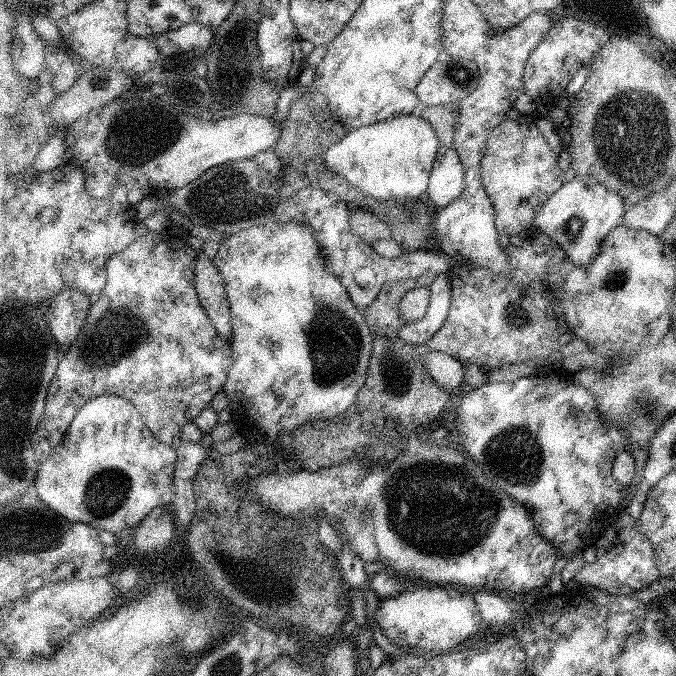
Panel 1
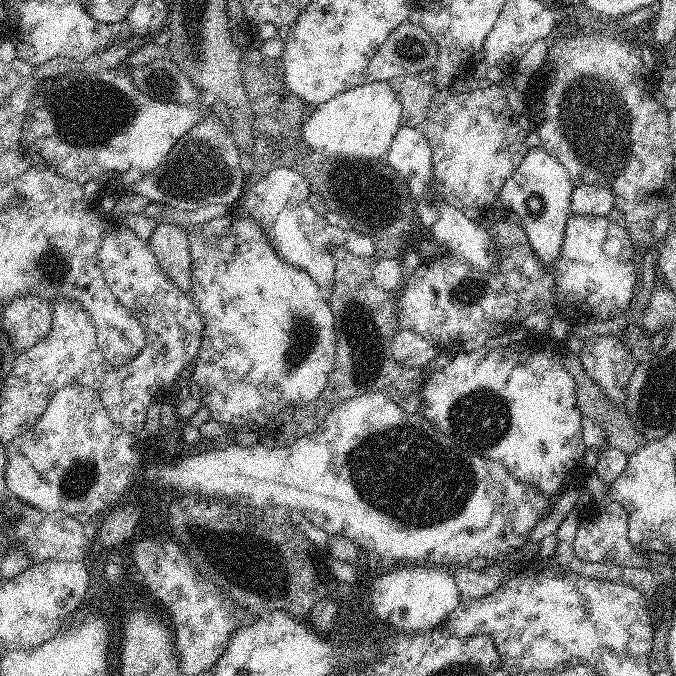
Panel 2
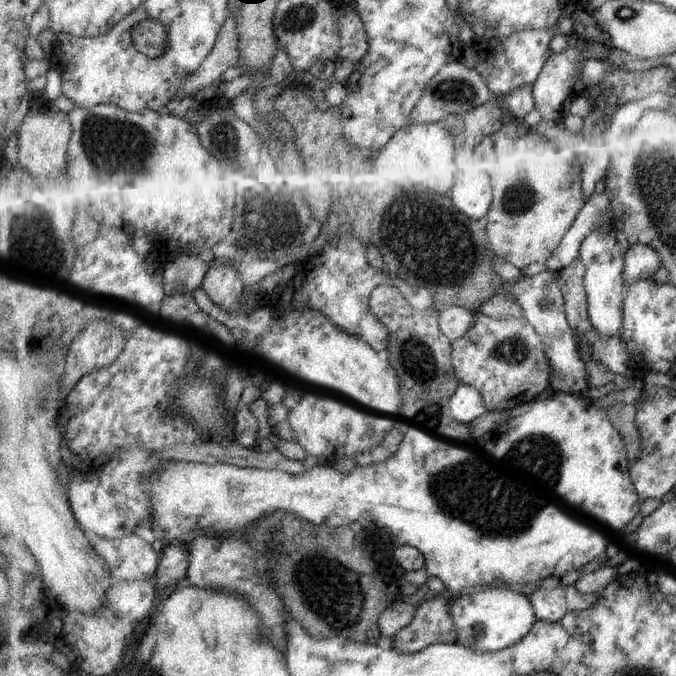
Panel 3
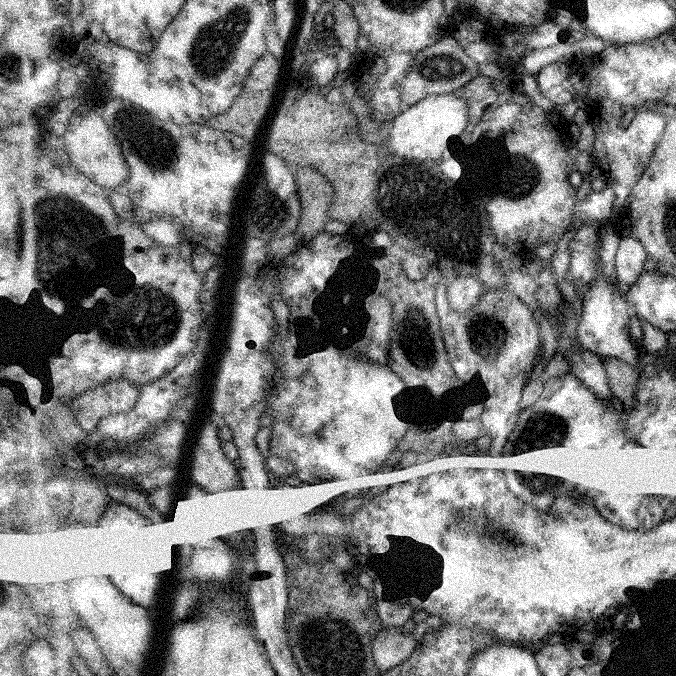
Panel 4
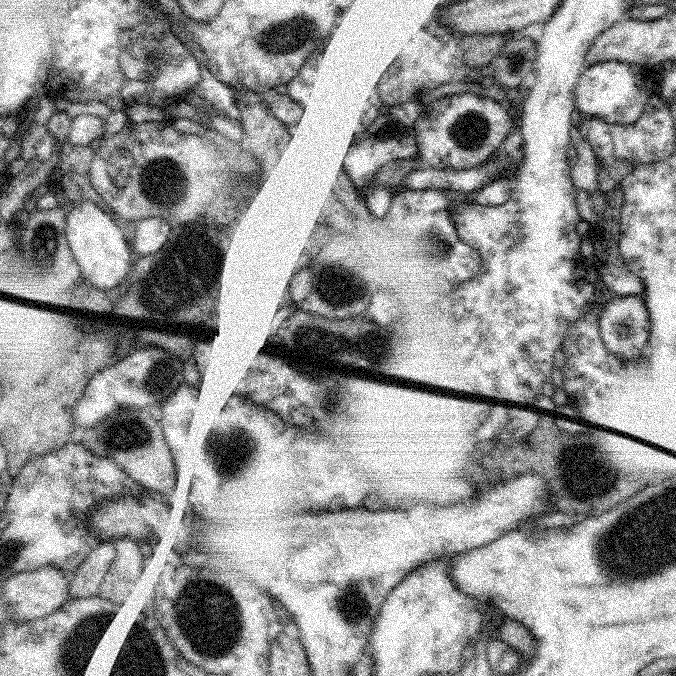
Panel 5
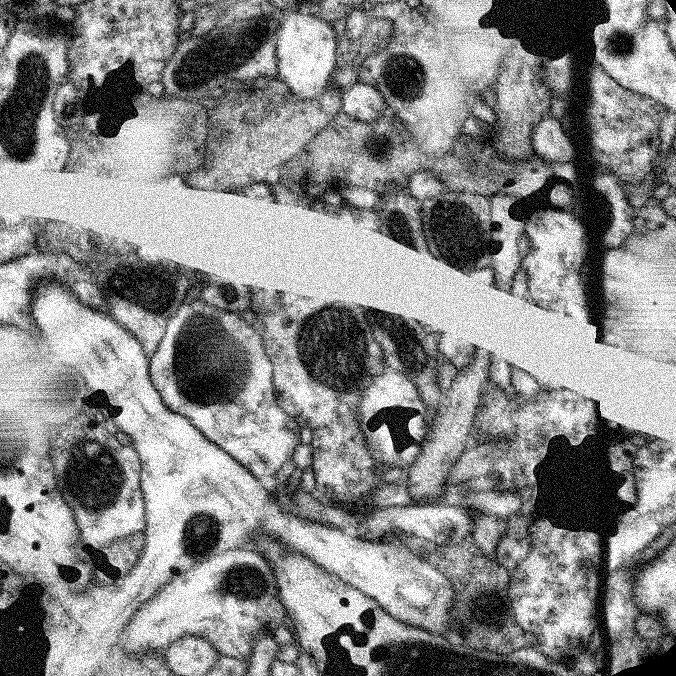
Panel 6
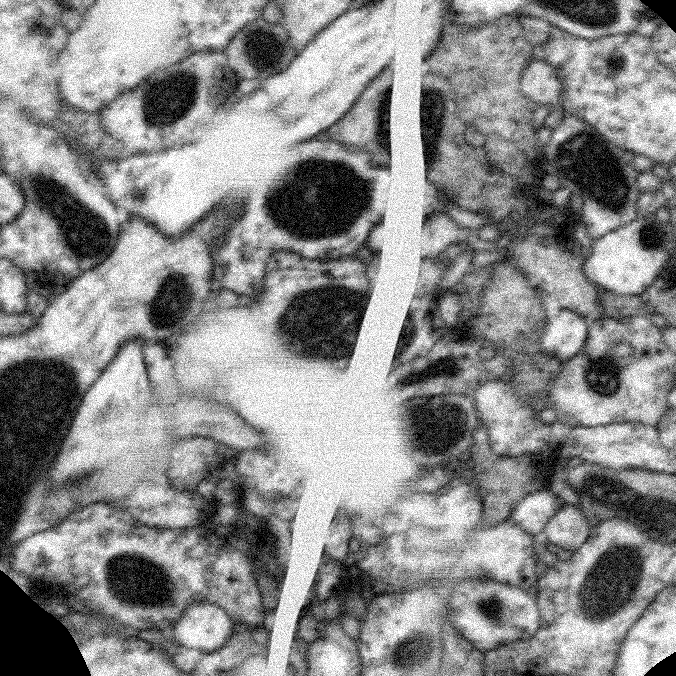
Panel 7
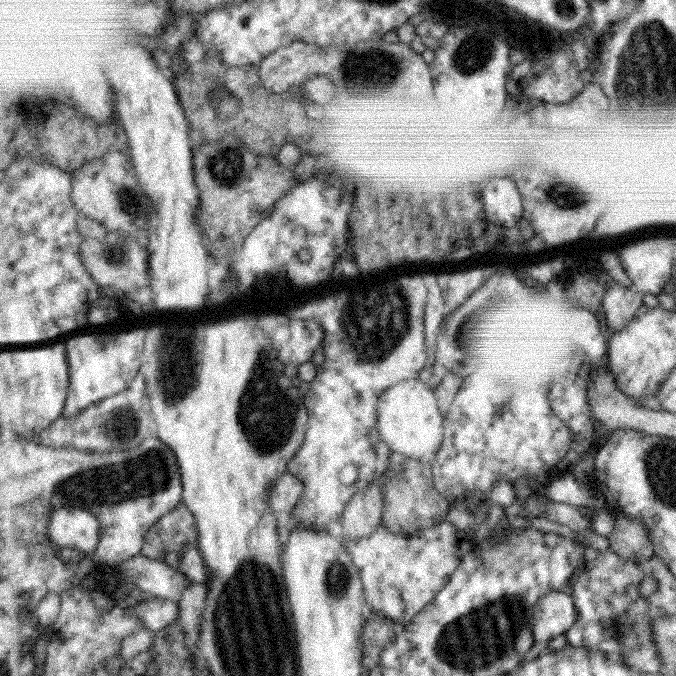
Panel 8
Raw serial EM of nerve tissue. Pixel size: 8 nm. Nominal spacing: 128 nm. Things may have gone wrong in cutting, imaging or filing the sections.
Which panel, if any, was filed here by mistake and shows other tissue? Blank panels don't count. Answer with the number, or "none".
none

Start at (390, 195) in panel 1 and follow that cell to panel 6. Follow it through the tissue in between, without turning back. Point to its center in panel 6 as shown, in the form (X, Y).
(308, 47)

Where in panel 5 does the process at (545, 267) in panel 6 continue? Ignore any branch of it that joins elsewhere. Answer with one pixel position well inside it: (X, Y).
(422, 215)

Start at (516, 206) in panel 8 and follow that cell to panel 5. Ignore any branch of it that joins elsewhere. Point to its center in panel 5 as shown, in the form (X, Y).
(150, 233)

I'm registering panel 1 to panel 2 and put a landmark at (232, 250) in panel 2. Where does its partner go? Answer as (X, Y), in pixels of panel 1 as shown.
(272, 271)

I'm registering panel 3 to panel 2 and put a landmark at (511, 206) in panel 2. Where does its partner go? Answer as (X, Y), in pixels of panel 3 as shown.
(569, 256)

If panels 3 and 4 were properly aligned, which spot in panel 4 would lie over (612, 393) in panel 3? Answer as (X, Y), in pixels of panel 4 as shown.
(616, 368)

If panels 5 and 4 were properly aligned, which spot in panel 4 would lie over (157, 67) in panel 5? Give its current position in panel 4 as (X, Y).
(638, 145)

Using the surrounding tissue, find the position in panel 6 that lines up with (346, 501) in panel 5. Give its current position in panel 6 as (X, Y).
(260, 473)

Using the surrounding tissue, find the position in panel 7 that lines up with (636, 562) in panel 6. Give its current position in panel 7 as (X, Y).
(137, 656)

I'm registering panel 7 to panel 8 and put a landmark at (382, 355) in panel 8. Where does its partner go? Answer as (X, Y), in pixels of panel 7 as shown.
(297, 351)

